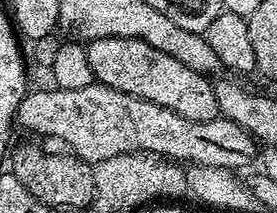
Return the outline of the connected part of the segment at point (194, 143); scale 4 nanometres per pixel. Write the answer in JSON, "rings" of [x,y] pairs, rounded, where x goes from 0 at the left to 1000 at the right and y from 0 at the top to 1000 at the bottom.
{"rings":[[[354,380],[303,408],[199,408],[184,427],[101,423],[76,474],[61,545],[65,592],[116,615],[162,648],[217,653],[231,695],[253,700],[285,742],[321,770],[394,756],[412,728],[484,728],[527,718],[556,737],[585,737],[606,756],[643,756],[661,775],[715,784],[812,784],[866,793],[924,761],[928,662],[870,587],[812,554],[769,568],[682,568],[682,549],[653,549],[653,531],[625,531],[625,512],[596,512],[596,493],[552,493],[552,474],[523,474],[509,455],[480,455],[466,437],[437,437],[437,418],[408,418]]]}

